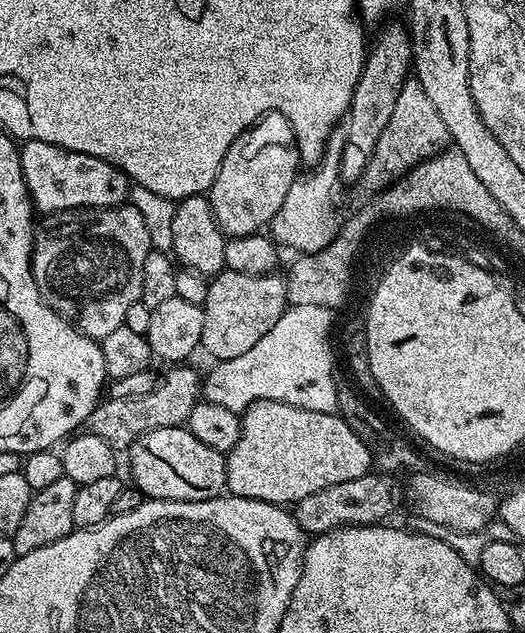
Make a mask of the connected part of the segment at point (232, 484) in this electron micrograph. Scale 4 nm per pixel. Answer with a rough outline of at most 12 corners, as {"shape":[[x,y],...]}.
{"shape":[[258,400],[233,497],[288,507],[374,465],[340,415]]}

